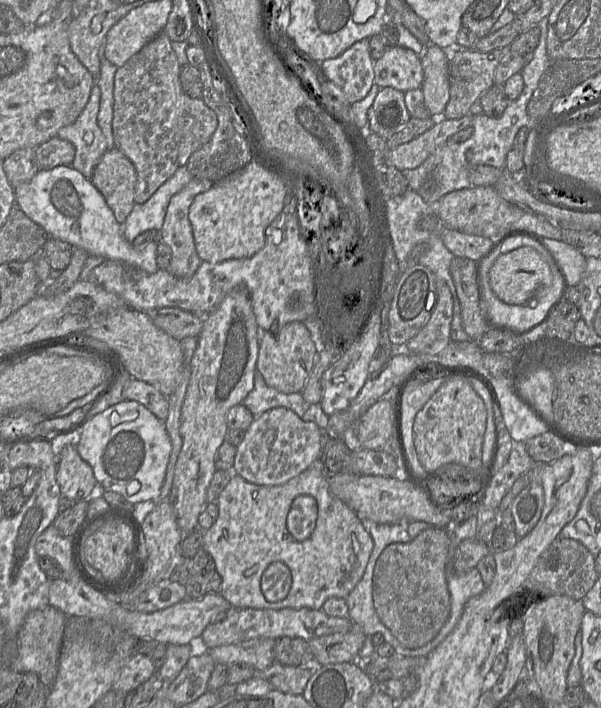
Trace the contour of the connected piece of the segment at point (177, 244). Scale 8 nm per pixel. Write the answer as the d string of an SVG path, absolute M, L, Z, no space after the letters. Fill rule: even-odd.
M192 178L169 201L160 236L161 241L171 248L171 261L167 271L176 278L191 277L202 263L195 248L188 213L194 198L210 189L213 184Z

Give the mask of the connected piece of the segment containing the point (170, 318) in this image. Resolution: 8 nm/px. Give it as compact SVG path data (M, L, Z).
M155 308L144 312L158 328L178 341L198 337L203 327L204 317L179 308Z

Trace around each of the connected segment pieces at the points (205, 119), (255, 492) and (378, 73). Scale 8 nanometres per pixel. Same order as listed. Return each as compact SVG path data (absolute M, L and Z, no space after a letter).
M161 32L119 67L114 77L113 135L115 148L131 161L137 182L134 202L146 202L215 132L218 120L201 98L188 96L180 83L181 65L172 43Z
M321 458L315 460L302 473L280 485L258 485L245 480L238 474L233 473L230 481L220 493L216 501L218 505L218 516L213 525L204 532L202 549L207 551L212 557L216 570L221 577L221 587L219 593L234 608L251 609L299 609L309 608L313 610L322 609L323 604L329 598L346 599L362 579L369 558L373 551L374 542L367 530L366 523L363 522L355 512L344 502L337 498L330 490L327 474Z
M400 46L387 47L383 56L373 62L374 84L401 92L419 89L423 82L420 56Z

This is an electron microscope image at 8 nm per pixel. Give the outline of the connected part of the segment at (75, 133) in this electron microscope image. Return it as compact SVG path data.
M95 84L85 108L75 122L58 131L59 138L71 142L75 147L75 157L70 166L89 180L99 160L109 149L97 122L100 97L101 90Z

